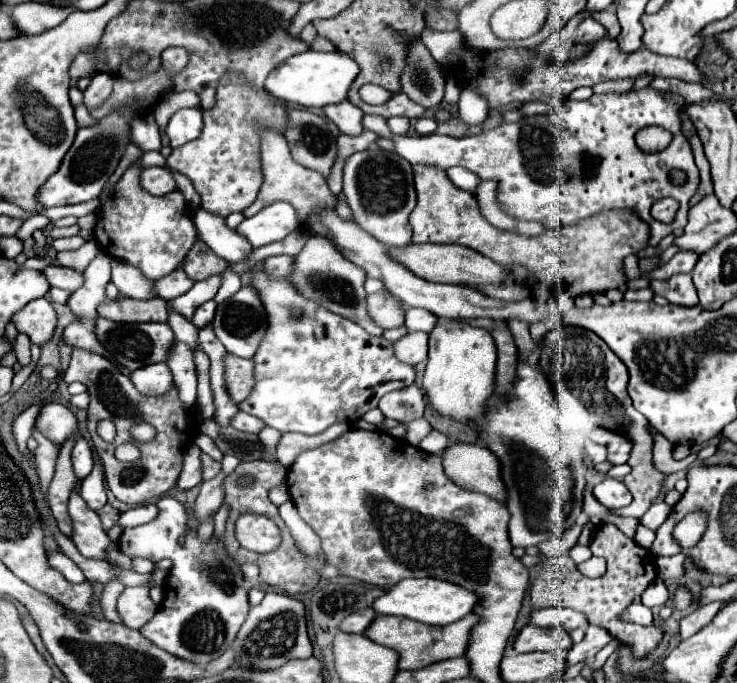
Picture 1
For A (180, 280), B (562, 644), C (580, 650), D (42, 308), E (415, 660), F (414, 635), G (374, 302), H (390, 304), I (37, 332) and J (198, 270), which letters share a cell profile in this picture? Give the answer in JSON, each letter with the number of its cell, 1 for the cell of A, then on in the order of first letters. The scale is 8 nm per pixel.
{"A":1,"B":2,"C":3,"D":4,"E":5,"F":5,"G":6,"H":6,"I":4,"J":7}

